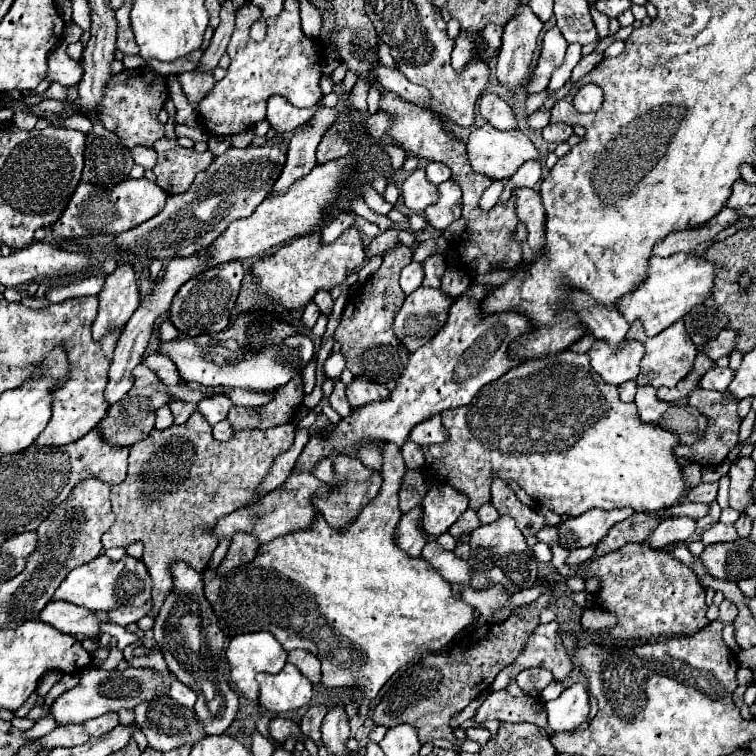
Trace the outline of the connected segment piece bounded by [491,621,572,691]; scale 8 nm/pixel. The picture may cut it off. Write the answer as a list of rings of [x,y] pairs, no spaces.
[[[556,621],[538,625],[536,631],[530,635],[528,645],[524,647],[522,655],[504,671],[501,671],[491,687],[494,691],[506,689],[514,677],[530,667],[546,667],[554,673],[556,681],[564,681],[572,673],[572,661],[566,653],[566,647],[562,643],[560,625]]]

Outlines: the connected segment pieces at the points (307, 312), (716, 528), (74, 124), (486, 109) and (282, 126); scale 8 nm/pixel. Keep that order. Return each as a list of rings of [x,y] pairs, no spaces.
[[[316,303],[306,305],[306,309],[304,309],[304,313],[302,313],[302,329],[304,329],[304,331],[310,331],[310,329],[316,325],[318,317],[320,317],[320,311],[318,311]]]
[[[720,521],[702,533],[704,545],[714,545],[714,543],[722,543],[722,541],[736,541],[738,538],[734,525],[724,525]]]
[[[72,115],[70,119],[64,119],[60,121],[62,127],[68,127],[68,129],[76,129],[76,131],[82,131],[82,133],[90,133],[92,131],[92,121],[84,115]]]
[[[482,93],[480,95],[478,111],[496,129],[502,129],[502,131],[516,129],[516,119],[514,119],[514,113],[512,113],[510,105],[494,93]]]
[[[272,95],[268,99],[268,117],[266,119],[278,133],[288,133],[288,131],[294,131],[294,129],[302,127],[304,123],[308,123],[308,119],[312,119],[312,111],[316,111],[316,109],[314,107],[298,109],[298,107],[292,107],[292,103],[288,103],[288,99],[284,99],[282,95]]]

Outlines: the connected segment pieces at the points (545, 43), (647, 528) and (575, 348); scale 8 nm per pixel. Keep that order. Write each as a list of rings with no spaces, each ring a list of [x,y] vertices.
[[[552,27],[552,29],[546,31],[546,35],[542,39],[542,49],[540,49],[540,57],[538,57],[536,69],[532,73],[532,79],[524,87],[528,93],[540,93],[540,91],[544,91],[548,87],[552,71],[556,67],[560,67],[562,61],[564,61],[566,47],[568,47],[568,43],[562,37],[558,27]]]
[[[634,513],[630,519],[624,519],[620,523],[616,523],[608,531],[606,539],[598,543],[596,555],[592,555],[592,559],[608,555],[612,551],[618,551],[626,543],[644,543],[644,539],[648,539],[648,535],[652,535],[652,531],[658,527],[658,523],[660,521],[656,517]]]
[[[587,335],[582,339],[575,342],[569,347],[569,350],[577,353],[587,353],[592,345],[595,343],[596,338],[593,335]]]

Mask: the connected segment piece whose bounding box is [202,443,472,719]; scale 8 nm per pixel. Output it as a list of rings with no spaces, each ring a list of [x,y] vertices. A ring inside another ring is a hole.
[[[380,443],[380,451],[384,455],[384,471],[380,471],[380,475],[384,479],[382,487],[380,487],[374,503],[368,503],[360,511],[360,515],[356,517],[356,521],[352,521],[352,525],[348,525],[344,529],[332,529],[322,515],[316,515],[316,523],[312,523],[312,527],[308,531],[290,531],[288,535],[282,535],[280,539],[272,539],[272,543],[260,545],[258,555],[254,557],[254,561],[250,561],[246,565],[240,565],[240,567],[234,567],[232,571],[228,571],[224,575],[218,575],[216,569],[206,569],[202,573],[206,599],[210,601],[212,609],[216,611],[220,629],[224,631],[226,637],[236,637],[236,635],[254,633],[254,631],[268,631],[268,633],[272,633],[280,641],[280,645],[286,651],[292,651],[292,649],[306,649],[306,651],[310,651],[322,663],[322,685],[324,687],[354,687],[356,691],[360,691],[362,703],[360,703],[358,708],[358,716],[361,719],[367,717],[370,701],[378,695],[378,691],[382,689],[382,685],[400,667],[404,667],[412,659],[420,659],[420,655],[424,655],[424,653],[438,651],[440,647],[444,647],[446,643],[450,643],[464,627],[468,627],[472,623],[472,607],[468,603],[464,603],[462,599],[456,599],[452,595],[450,583],[432,565],[428,565],[424,559],[420,559],[420,557],[412,559],[412,557],[408,557],[404,551],[400,551],[394,545],[394,529],[396,529],[396,525],[398,525],[398,521],[402,517],[402,511],[398,509],[398,491],[400,491],[400,485],[402,485],[402,477],[406,473],[406,465],[404,465],[404,459],[400,455],[400,447],[392,447],[392,443]]]

